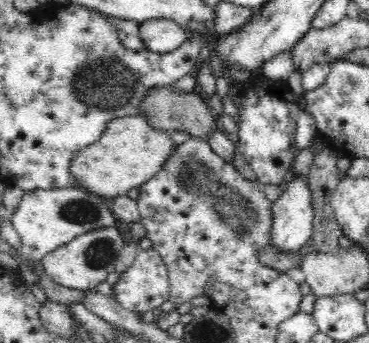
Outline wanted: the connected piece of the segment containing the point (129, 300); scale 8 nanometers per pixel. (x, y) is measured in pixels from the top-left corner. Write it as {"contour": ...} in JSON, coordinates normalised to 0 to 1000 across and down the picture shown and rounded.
{"contour":[[[412,723],[407,729],[379,729],[363,770],[341,793],[331,793],[331,810],[309,828],[304,851],[309,851],[304,857],[309,880],[341,910],[358,910],[369,921],[396,915],[396,910],[417,910],[417,904],[439,898],[450,880],[461,880],[455,781]]]}

